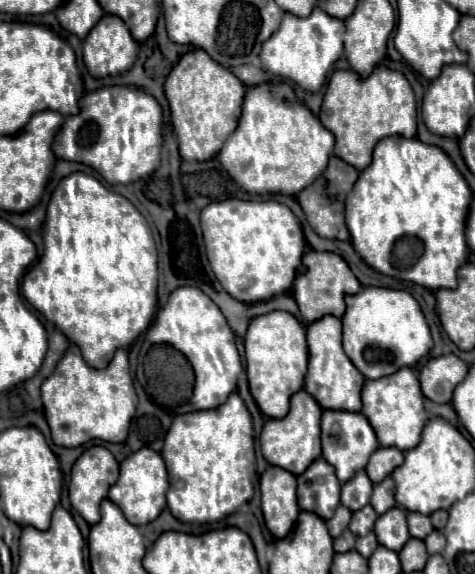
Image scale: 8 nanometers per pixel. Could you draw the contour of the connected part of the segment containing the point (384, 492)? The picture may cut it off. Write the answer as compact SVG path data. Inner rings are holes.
M386 478L386 480L382 480L382 484L374 486L374 492L370 496L370 504L378 512L378 516L382 516L392 506L396 506L394 492L396 490L394 490L394 480L392 478Z

